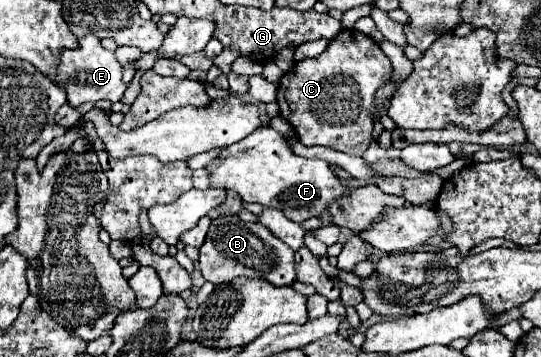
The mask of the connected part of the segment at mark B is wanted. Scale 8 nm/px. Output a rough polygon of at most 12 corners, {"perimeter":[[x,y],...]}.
{"perimeter":[[210,223],[200,271],[294,283],[294,251],[262,223]]}

